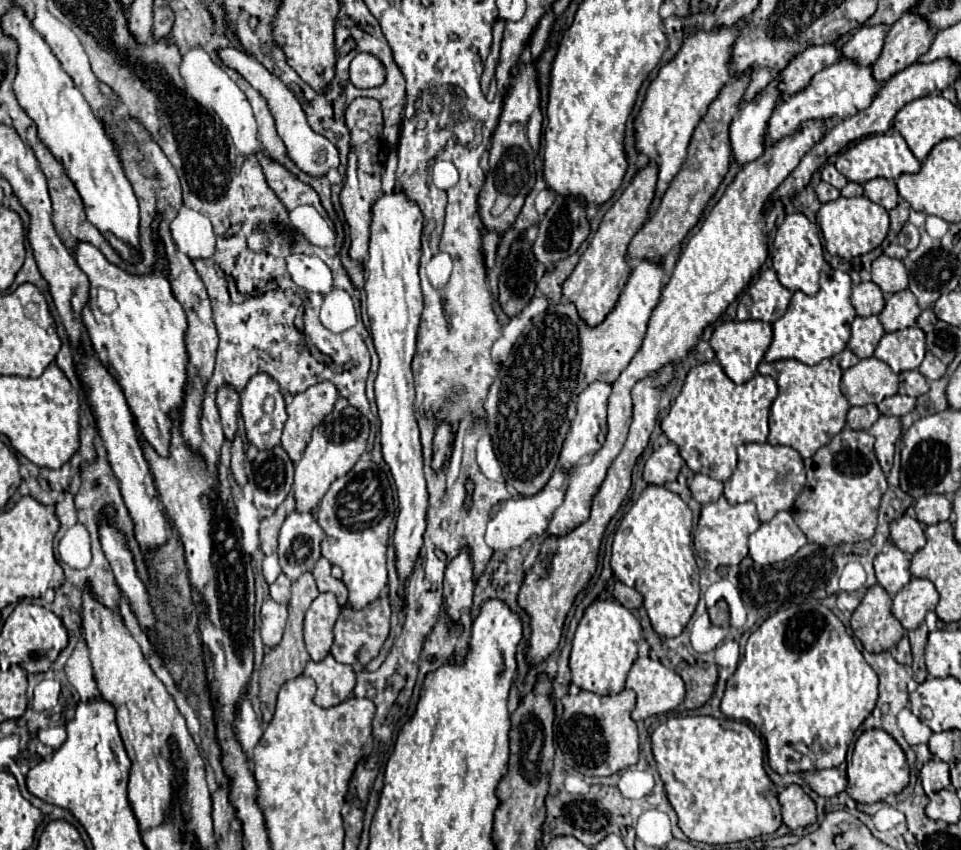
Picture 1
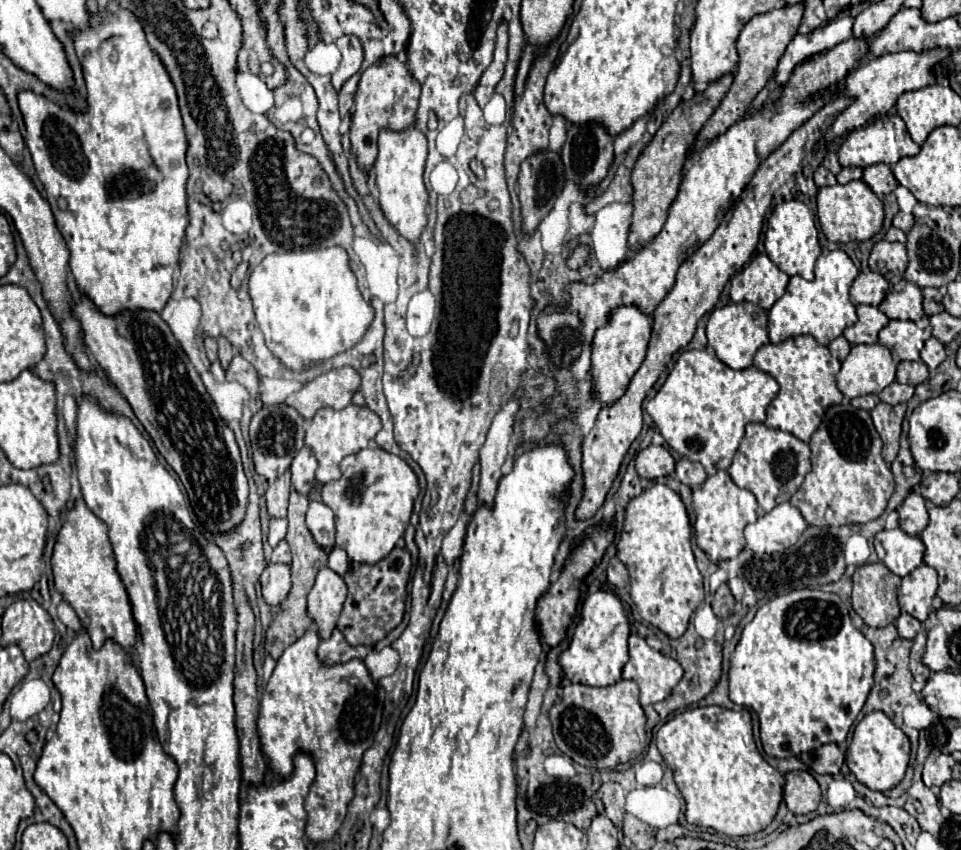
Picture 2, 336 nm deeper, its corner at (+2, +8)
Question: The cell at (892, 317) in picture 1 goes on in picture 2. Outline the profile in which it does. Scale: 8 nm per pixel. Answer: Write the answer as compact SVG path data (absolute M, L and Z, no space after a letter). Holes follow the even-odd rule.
M900 280L892 286L892 292L882 300L880 310L888 318L916 322L924 316L922 290L916 284L908 282L908 280Z

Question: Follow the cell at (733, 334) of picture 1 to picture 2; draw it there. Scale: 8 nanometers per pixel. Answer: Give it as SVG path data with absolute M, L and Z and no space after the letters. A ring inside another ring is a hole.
M740 302L740 304L726 304L724 308L718 308L710 314L706 334L708 334L708 346L716 352L716 356L730 368L742 370L752 366L752 358L756 350L764 344L768 344L768 312L756 304Z

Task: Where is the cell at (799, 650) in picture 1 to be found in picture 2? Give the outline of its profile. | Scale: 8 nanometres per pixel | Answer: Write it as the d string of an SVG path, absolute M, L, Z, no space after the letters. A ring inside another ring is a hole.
M802 588L802 590L792 590L784 596L778 596L774 600L768 600L754 616L754 620L750 624L744 626L742 630L742 636L736 644L736 650L732 652L732 658L730 658L730 700L734 704L742 704L746 708L752 708L758 718L760 718L760 740L762 740L762 748L768 756L774 756L774 758L790 758L790 756L800 756L802 752L806 750L814 750L822 744L828 744L828 742L844 742L858 712L862 710L866 698L868 698L868 692L872 688L872 680L874 680L874 648L872 644L864 638L864 634L860 630L856 630L852 626L852 620L850 620L850 614L848 614L848 608L846 604L840 600L840 596L832 594L832 592L822 592L822 590L808 590L808 588Z

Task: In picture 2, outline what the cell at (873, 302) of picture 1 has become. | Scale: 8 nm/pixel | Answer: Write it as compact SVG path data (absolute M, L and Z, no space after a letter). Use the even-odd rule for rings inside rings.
M868 272L860 274L852 288L850 288L850 298L854 304L868 304L868 306L878 306L884 296L890 292L890 284L884 276L878 272Z

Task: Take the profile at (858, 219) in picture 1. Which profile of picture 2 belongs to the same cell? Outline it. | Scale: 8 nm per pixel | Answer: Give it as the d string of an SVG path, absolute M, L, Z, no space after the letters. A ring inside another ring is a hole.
M852 180L848 184L822 186L818 192L818 222L824 236L830 242L864 242L870 240L884 222L884 210L878 196L868 188L864 180Z

